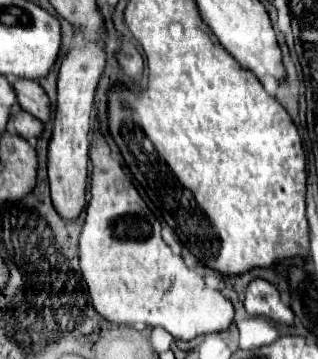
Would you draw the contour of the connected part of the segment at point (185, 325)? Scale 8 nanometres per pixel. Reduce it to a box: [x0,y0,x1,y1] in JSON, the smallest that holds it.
[78,133,234,341]

